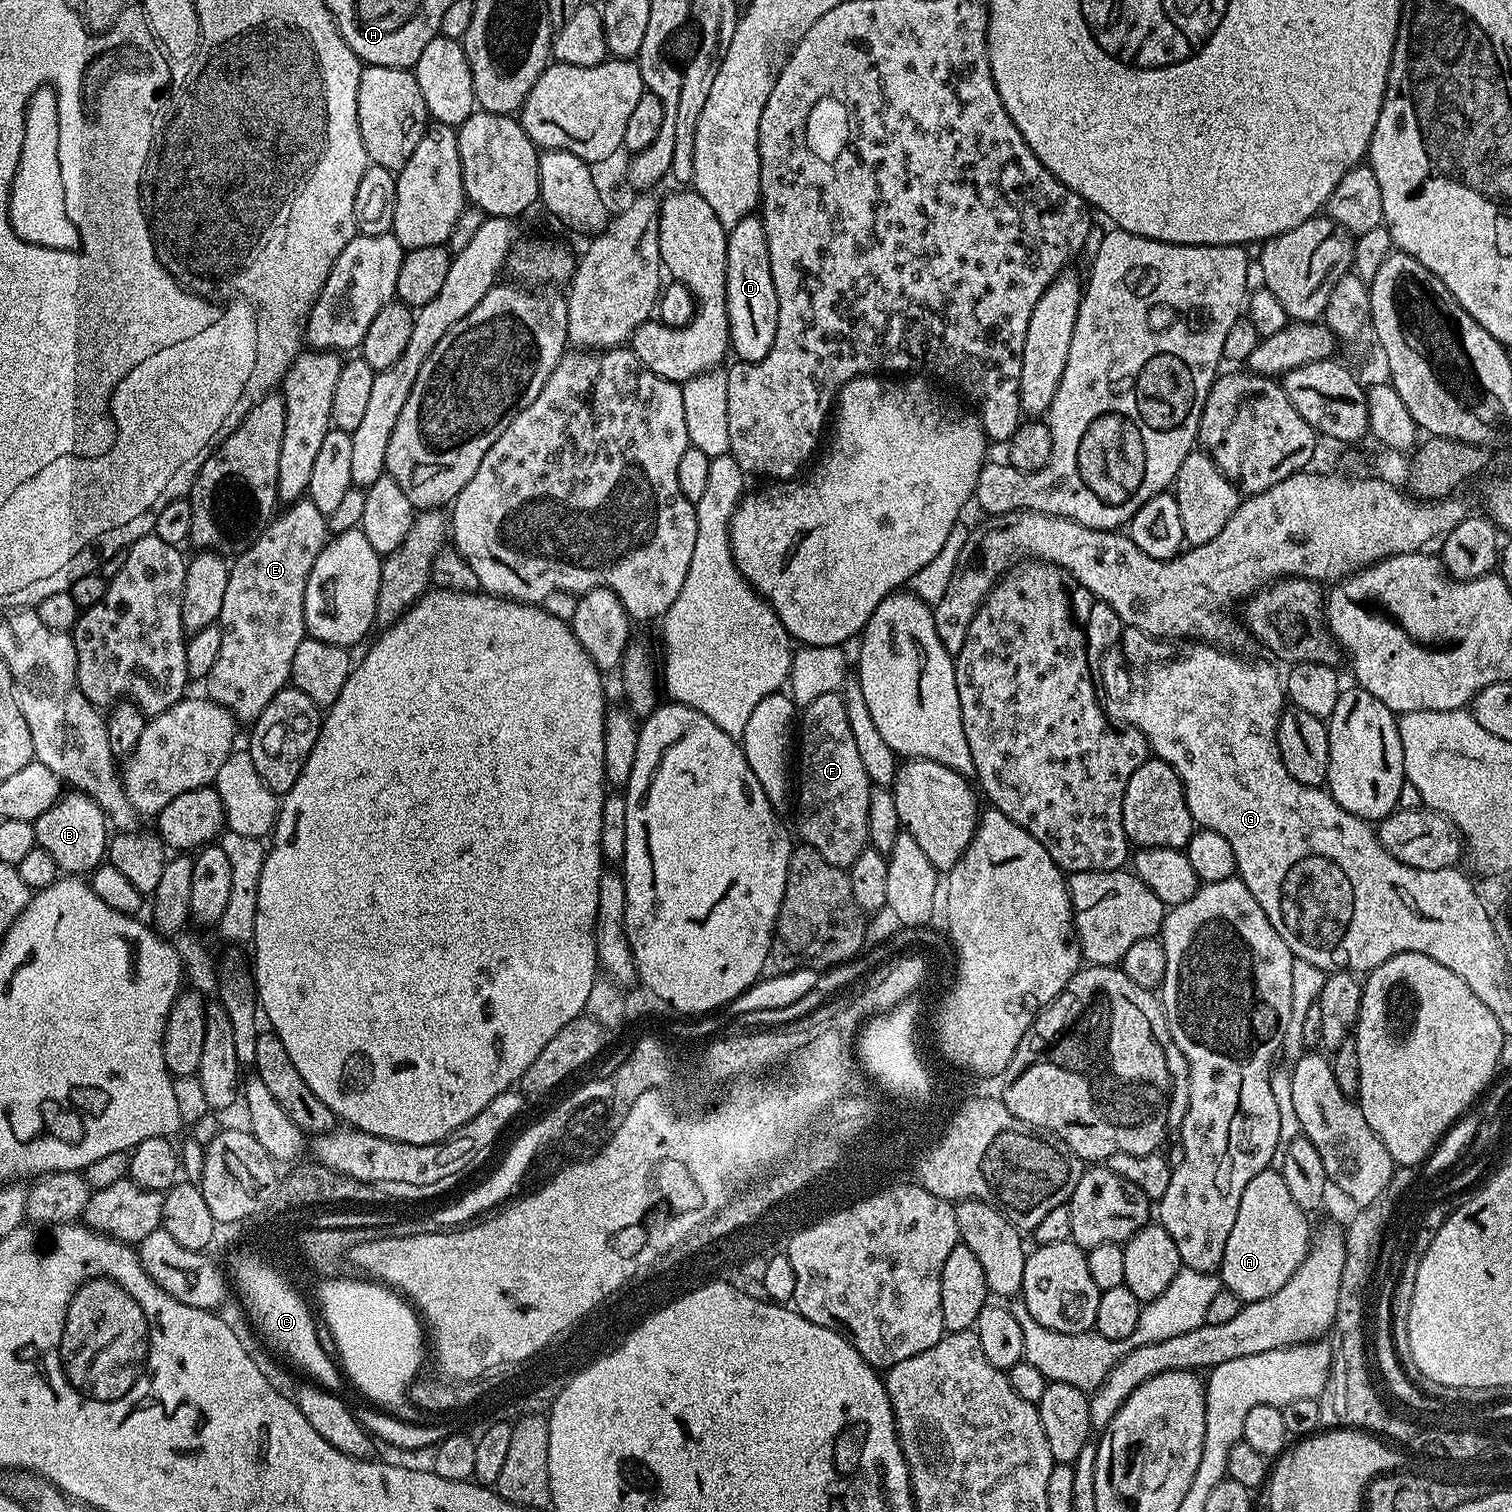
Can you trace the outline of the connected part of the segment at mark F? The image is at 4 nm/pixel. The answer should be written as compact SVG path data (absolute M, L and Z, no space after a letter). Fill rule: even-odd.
M840 692L822 694L814 702L803 705L798 720L798 768L800 764L800 840L816 848L826 862L848 870L862 854L868 844L868 811L870 794L874 787L862 766L858 755L858 745L854 742L854 733L850 731L850 722L846 718L844 697Z

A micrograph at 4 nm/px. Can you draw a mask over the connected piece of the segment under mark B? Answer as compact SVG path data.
M75 790L61 795L46 814L42 814L35 820L36 842L50 858L54 858L57 869L64 874L91 873L100 867L105 859L110 843L110 824L104 815L104 811L97 804Z

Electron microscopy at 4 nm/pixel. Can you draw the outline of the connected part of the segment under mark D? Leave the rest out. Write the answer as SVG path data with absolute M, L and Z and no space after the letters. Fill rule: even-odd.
M753 214L742 218L738 226L728 232L728 249L726 250L728 265L726 266L726 300L728 302L728 338L731 351L736 352L737 361L745 365L757 364L766 354L770 354L770 346L774 346L774 338L778 330L778 294L774 290L774 274L770 274L770 250L766 242L766 230L759 215Z

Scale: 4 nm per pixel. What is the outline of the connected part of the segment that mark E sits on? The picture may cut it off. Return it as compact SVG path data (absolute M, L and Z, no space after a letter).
M301 498L287 505L288 512L275 517L260 533L250 547L235 557L228 573L226 598L222 598L222 650L218 650L218 662L210 670L206 681L207 695L215 703L228 709L237 721L254 722L262 710L289 683L292 663L298 646L306 639L304 630L304 595L306 578L329 539L328 521L314 506L314 502Z

